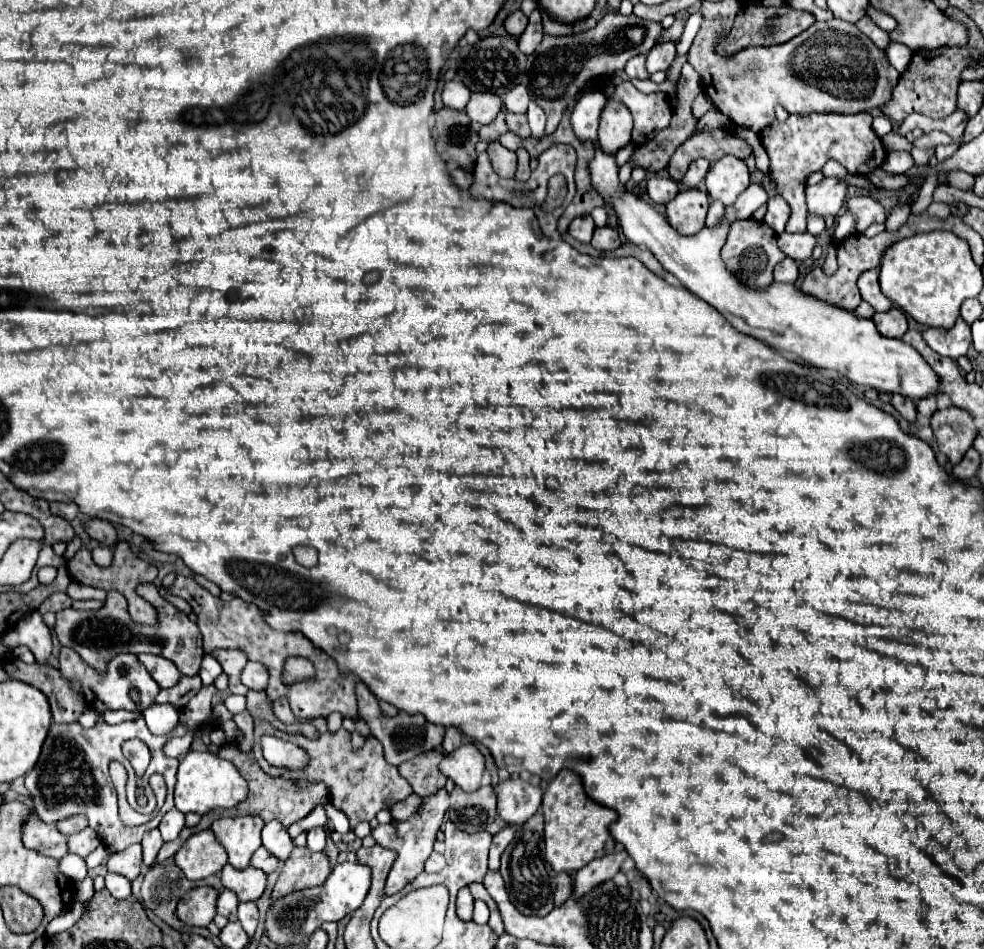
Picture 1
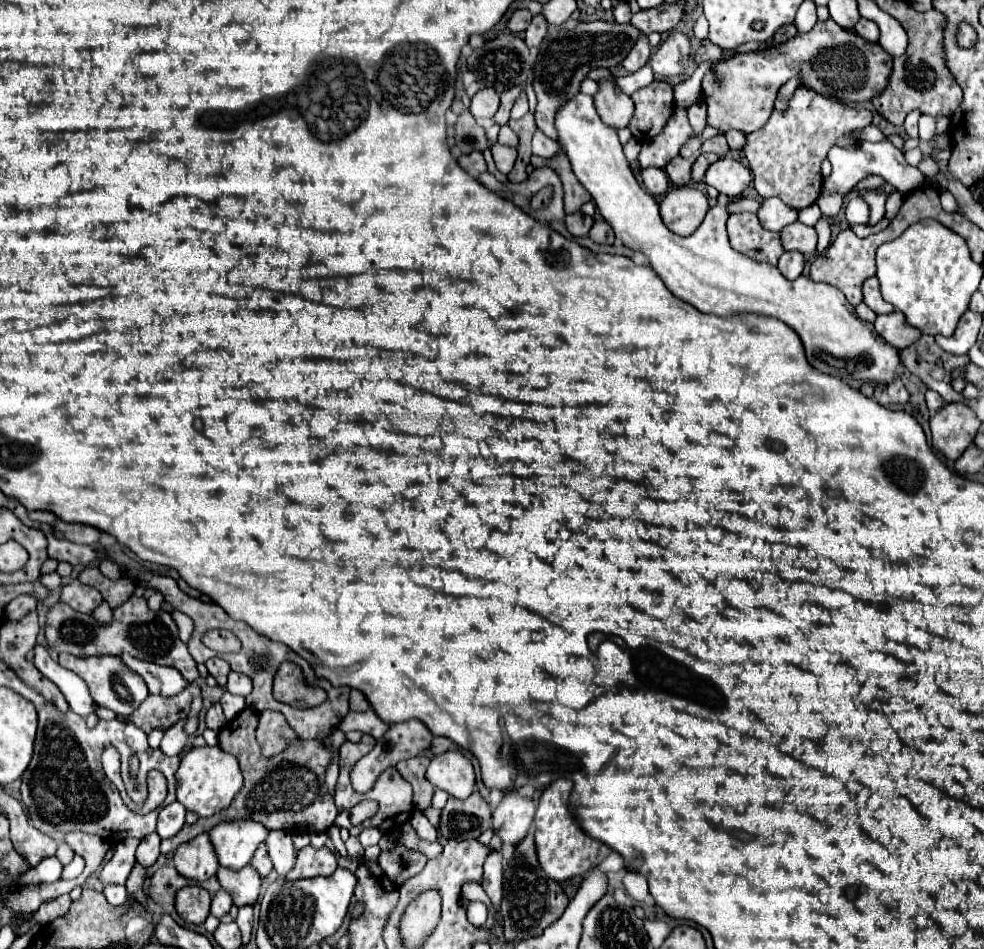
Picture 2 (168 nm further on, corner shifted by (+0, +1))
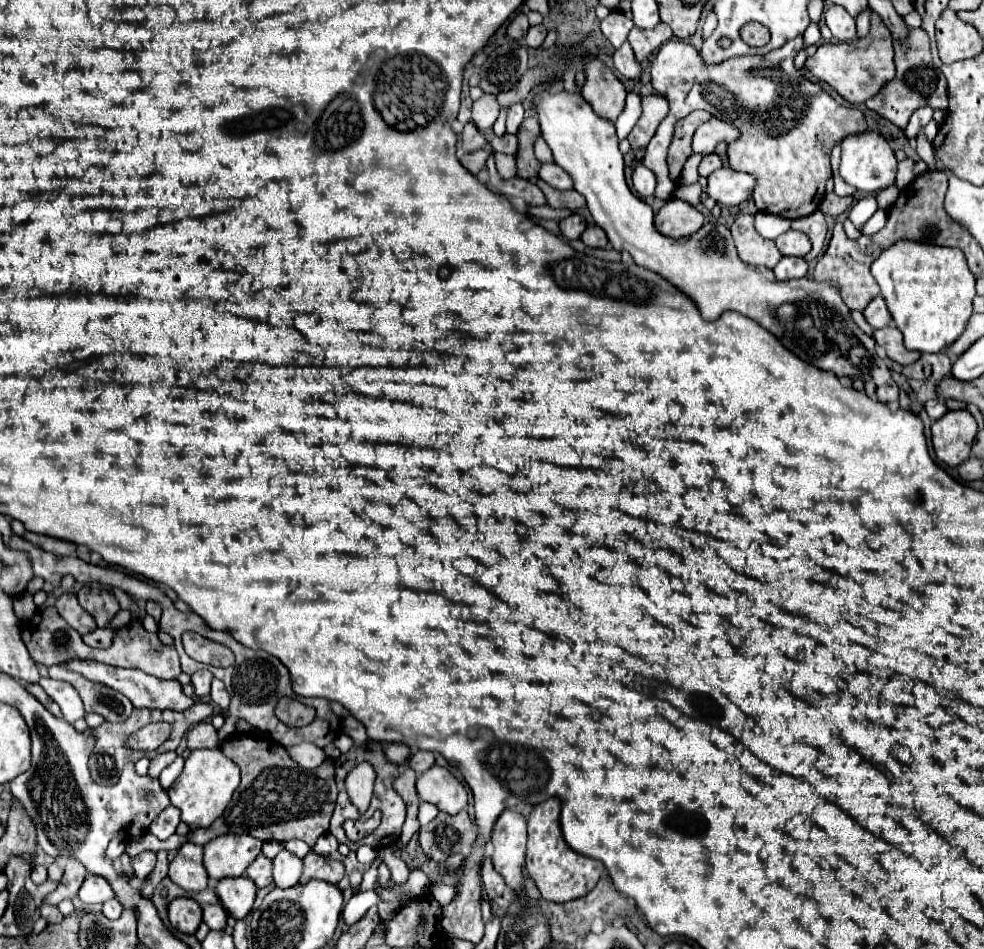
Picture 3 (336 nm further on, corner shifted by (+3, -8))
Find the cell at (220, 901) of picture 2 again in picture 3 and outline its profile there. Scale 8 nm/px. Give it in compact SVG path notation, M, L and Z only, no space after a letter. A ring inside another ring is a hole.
M221 903L205 905L203 907L203 923L209 925L209 929L225 929L227 925L227 911Z

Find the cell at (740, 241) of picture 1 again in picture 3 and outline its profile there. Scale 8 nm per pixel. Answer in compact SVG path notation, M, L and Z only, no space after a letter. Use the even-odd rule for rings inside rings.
M749 213L737 215L735 223L731 225L731 233L733 233L739 257L749 265L763 265L763 267L773 269L777 265L777 261L783 257L781 253L777 253L775 241L763 239L755 231L753 215L749 215Z

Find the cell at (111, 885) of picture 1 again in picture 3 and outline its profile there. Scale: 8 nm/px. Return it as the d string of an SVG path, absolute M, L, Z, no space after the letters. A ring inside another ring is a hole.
M111 899L111 901L103 903L103 909L101 909L101 911L103 911L103 915L105 915L107 919L119 919L123 907L121 907L121 903L119 903L117 899Z

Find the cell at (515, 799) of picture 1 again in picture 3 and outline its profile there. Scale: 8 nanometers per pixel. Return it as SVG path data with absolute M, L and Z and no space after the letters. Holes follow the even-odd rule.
M503 811L497 819L491 835L493 855L491 861L495 871L503 875L505 883L521 893L525 885L525 841L527 841L527 821L517 811Z

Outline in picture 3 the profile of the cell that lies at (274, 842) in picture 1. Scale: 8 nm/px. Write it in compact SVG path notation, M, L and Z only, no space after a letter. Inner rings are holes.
M283 849L273 859L273 879L275 879L277 887L281 887L281 889L295 887L295 885L299 885L301 875L303 875L303 861L299 857L295 857L293 853Z

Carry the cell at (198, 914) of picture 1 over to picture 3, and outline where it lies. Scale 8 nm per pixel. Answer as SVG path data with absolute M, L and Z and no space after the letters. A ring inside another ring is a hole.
M175 899L169 903L169 921L181 933L195 933L201 925L201 905L193 899Z

